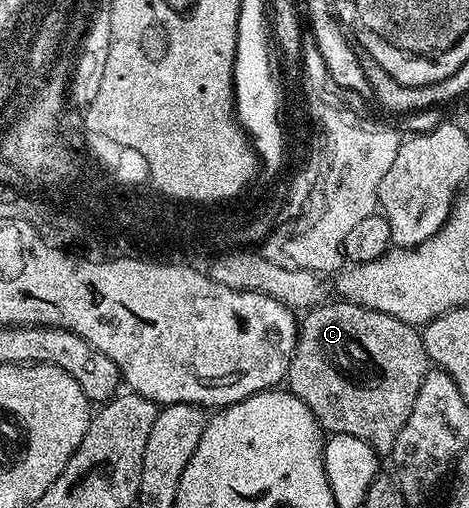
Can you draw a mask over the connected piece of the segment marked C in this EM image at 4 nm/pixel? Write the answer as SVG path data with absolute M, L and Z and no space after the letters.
M323 302L321 305L307 310L301 316L296 349L292 353L292 361L288 365L288 373L284 383L293 395L300 397L300 401L304 401L304 405L308 405L308 409L316 417L318 426L322 428L323 432L330 435L360 437L360 441L368 441L368 445L372 445L372 449L379 457L386 457L389 456L392 445L396 445L396 433L400 433L400 429L404 429L404 421L408 421L408 413L412 413L412 401L416 401L416 393L420 393L420 385L424 382L424 377L428 370L428 360L426 350L424 349L424 341L422 340L422 332L415 324L400 321L388 313L380 313L376 309L361 307L358 303L337 302Z

